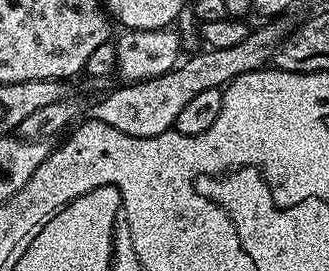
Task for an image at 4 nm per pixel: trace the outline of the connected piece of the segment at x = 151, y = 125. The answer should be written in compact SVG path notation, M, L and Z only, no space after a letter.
M178 66L152 80L127 82L123 88L115 88L93 112L94 119L113 126L113 130L121 130L121 134L129 134L137 138L149 138L162 132L172 131L177 122L177 114L181 114L190 100L197 93L185 82Z

